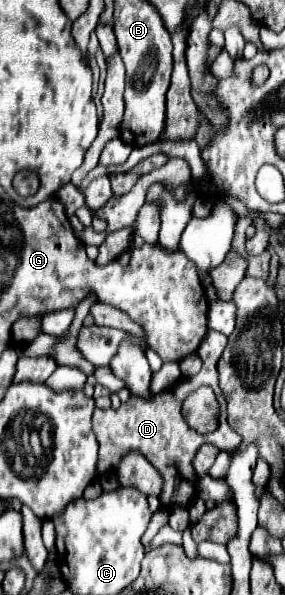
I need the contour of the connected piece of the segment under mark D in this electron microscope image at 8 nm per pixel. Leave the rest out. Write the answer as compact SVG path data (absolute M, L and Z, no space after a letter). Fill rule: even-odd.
M209 331L207 337L203 339L201 347L199 347L199 355L203 359L203 369L189 377L183 379L179 385L175 385L169 391L163 391L155 397L149 399L141 399L137 395L131 395L127 403L123 403L117 411L113 409L95 409L93 413L93 431L97 435L99 441L99 461L97 461L97 471L103 475L107 471L113 471L119 463L119 459L123 455L127 455L129 451L139 451L147 457L147 461L163 475L165 485L163 485L163 495L161 495L161 503L165 507L171 505L181 505L187 507L193 499L195 499L195 485L193 483L181 483L181 465L189 467L191 459L195 457L197 449L205 443L211 443L220 450L233 453L239 445L241 445L241 435L237 435L229 423L227 423L227 411L225 411L225 395L219 389L219 377L217 377L217 361L221 357L221 351L225 349L227 337L217 333L217 331ZM201 385L209 385L216 394L221 394L221 410L218 418L219 429L207 435L197 433L195 429L191 429L187 425L187 421L181 415L181 405L185 401L185 397L195 391Z

